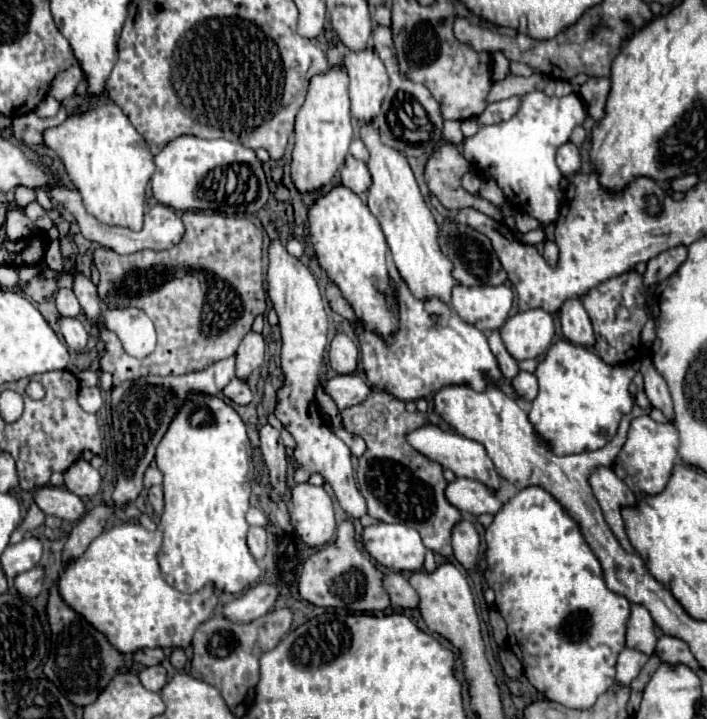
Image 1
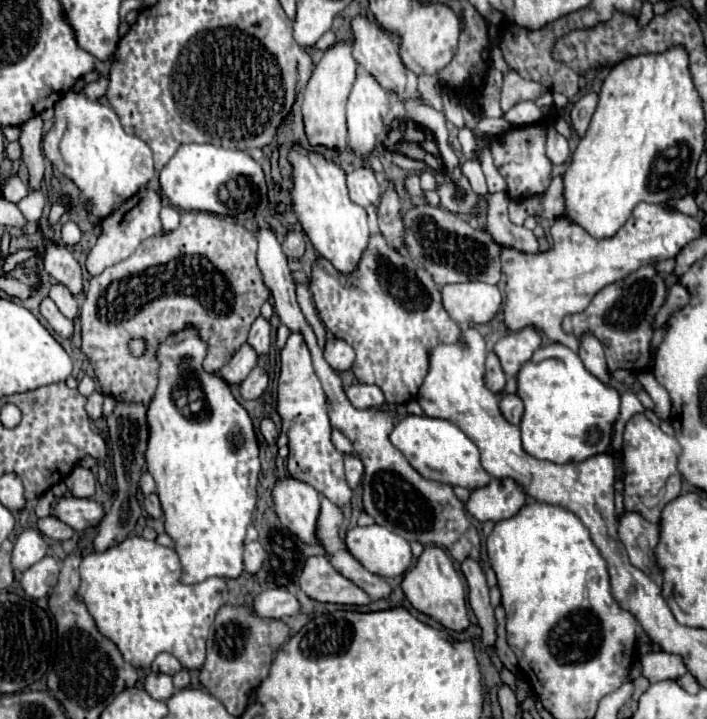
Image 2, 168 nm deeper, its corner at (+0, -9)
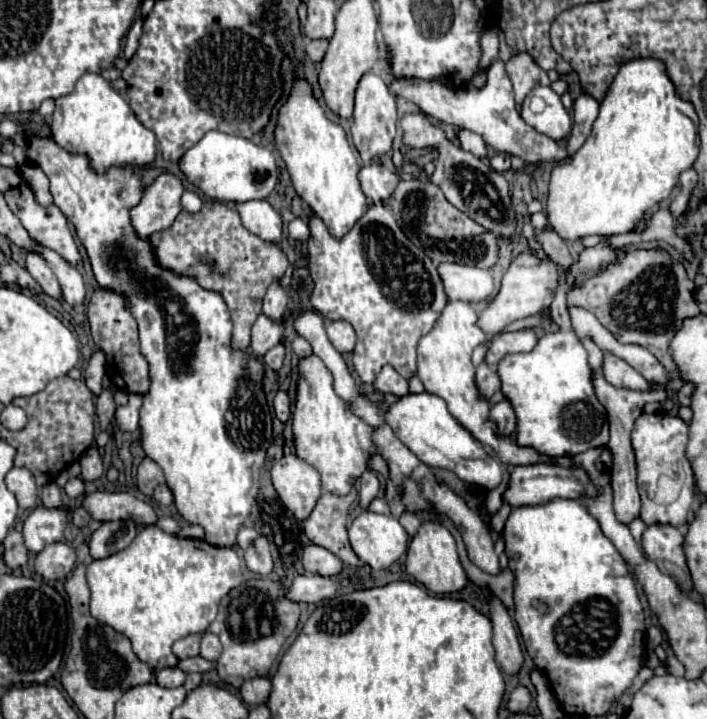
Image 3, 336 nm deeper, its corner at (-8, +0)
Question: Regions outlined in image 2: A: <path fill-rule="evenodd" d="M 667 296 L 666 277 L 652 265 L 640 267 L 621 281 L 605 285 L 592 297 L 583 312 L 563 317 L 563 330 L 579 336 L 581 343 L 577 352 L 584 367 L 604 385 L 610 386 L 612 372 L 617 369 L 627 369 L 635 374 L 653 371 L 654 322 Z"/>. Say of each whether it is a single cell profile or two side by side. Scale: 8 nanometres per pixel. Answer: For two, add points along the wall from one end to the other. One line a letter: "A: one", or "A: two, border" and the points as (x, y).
A: two, border (579, 336), (590, 333), (601, 344), (607, 368), (611, 372)

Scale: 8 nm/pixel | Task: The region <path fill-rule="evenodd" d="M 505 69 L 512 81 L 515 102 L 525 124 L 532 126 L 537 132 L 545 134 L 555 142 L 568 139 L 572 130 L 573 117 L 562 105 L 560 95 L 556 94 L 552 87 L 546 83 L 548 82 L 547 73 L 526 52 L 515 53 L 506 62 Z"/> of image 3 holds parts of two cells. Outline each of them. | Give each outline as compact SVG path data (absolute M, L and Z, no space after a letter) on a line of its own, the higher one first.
M515 53L505 64L518 108L532 89L548 82L547 73L532 60L528 53Z
M548 83L541 84L532 89L523 100L519 108L520 117L525 124L555 142L568 139L573 117L562 104L560 95Z

